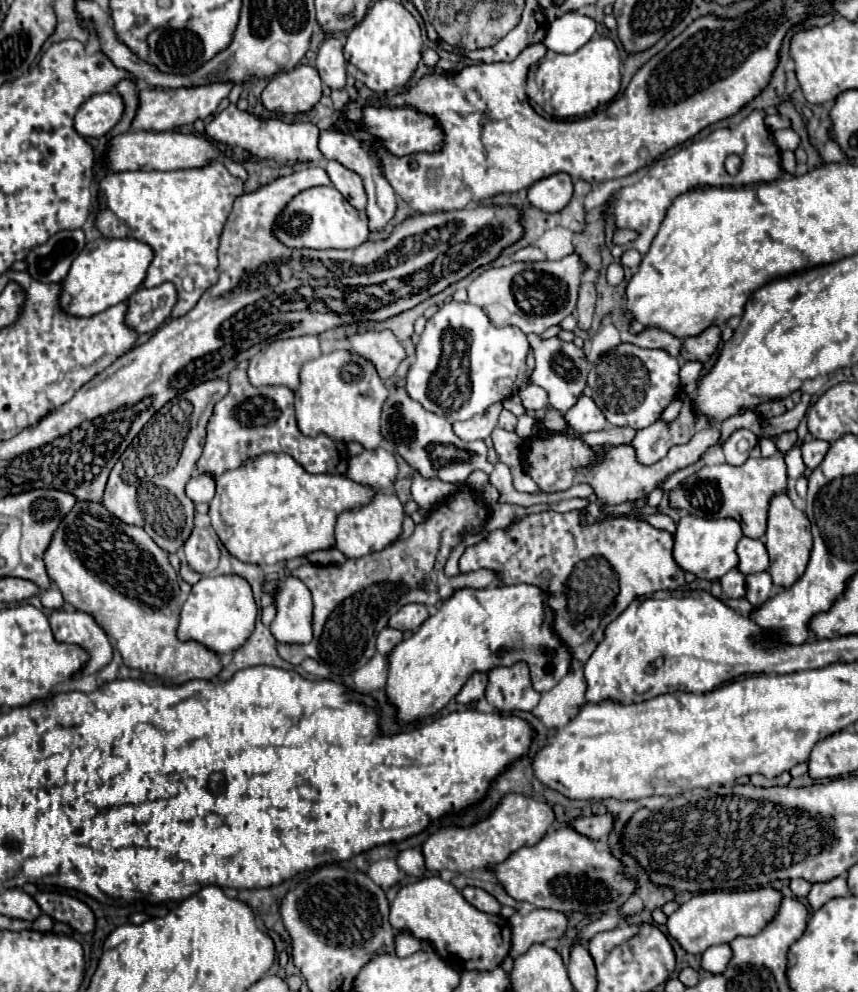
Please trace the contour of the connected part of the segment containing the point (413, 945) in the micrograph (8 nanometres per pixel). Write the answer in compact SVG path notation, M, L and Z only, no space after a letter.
M397 934L395 936L395 954L399 958L407 958L421 950L421 942L417 942L411 934Z

